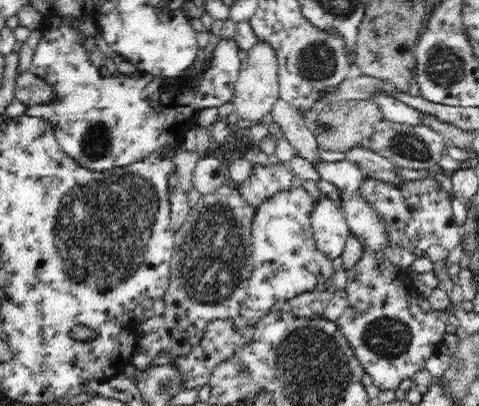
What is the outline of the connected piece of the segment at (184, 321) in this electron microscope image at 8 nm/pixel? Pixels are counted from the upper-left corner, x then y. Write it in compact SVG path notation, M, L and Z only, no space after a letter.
M225 184L208 195L202 195L197 205L192 208L186 225L190 225L186 239L175 248L171 260L169 287L162 297L164 315L162 325L156 332L140 337L134 348L131 365L147 367L158 357L160 351L172 351L173 357L188 355L190 349L200 341L206 324L213 319L233 318L240 315L243 299L246 297L248 283L253 271L251 226L256 210L244 202L238 187Z

